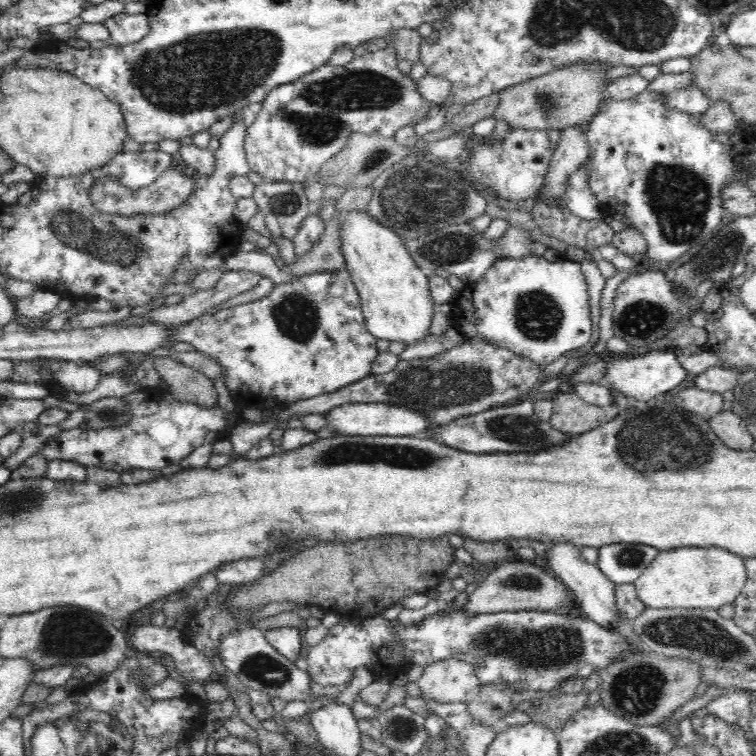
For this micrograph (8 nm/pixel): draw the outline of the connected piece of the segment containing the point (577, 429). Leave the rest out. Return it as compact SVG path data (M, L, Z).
M558 393L551 396L552 428L566 435L580 435L606 424L610 420L608 409L586 403L574 393Z

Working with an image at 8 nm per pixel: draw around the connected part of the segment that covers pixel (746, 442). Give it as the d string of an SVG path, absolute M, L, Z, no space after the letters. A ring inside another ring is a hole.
M724 410L716 416L712 416L708 422L714 435L718 436L726 444L726 447L732 448L735 452L752 449L755 440L748 432L747 422L736 412Z

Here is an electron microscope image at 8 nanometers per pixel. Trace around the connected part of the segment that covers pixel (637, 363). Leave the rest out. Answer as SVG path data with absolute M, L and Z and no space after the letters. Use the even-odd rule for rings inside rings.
M657 349L653 351L649 351L644 355L637 356L629 356L626 355L614 357L608 364L608 370L604 373L604 379L600 382L600 384L608 385L611 389L614 389L616 392L622 392L624 397L636 398L636 400L644 400L644 404L646 405L646 400L650 400L650 398L654 399L656 396L664 396L664 392L673 391L676 387L679 387L680 384L686 379L689 375L686 369L682 368L680 361L677 359L676 355L677 350L674 349Z

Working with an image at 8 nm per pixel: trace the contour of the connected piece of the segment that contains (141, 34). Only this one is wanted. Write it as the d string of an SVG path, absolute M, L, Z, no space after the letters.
M124 12L110 16L104 21L103 24L111 35L110 41L116 46L139 42L150 32L150 18L147 13L128 14Z

